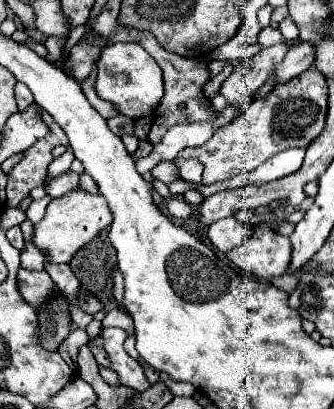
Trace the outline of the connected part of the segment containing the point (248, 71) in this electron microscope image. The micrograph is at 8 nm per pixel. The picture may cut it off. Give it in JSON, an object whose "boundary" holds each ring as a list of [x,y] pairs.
{"boundary":[[[276,44],[270,48],[262,48],[256,56],[250,60],[236,64],[234,72],[226,78],[226,82],[220,88],[220,94],[226,96],[228,104],[242,104],[252,98],[252,94],[268,80],[272,68],[284,60],[286,52],[292,48],[292,44]]]}

